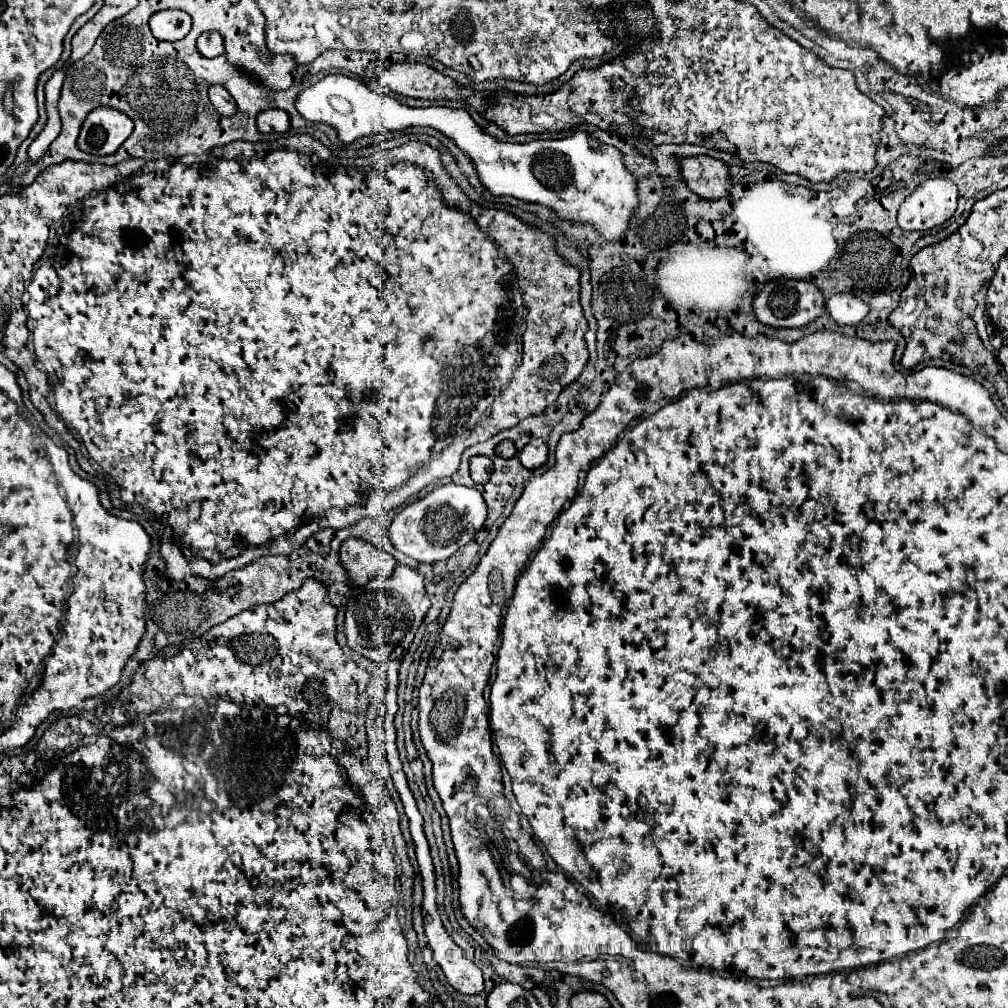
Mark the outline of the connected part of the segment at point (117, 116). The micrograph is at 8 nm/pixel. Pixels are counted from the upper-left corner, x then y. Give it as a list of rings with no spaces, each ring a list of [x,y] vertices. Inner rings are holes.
[[[101,106],[91,110],[85,118],[77,146],[81,152],[93,156],[109,156],[119,150],[119,146],[129,138],[133,122],[123,112]]]

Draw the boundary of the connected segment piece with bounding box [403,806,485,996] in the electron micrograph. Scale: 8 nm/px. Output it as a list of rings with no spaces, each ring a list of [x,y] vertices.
[[[403,806],[407,818],[409,818],[409,832],[411,832],[411,838],[413,838],[413,844],[415,844],[415,856],[417,856],[417,862],[419,862],[419,874],[421,874],[421,880],[423,880],[423,920],[425,920],[425,934],[427,934],[427,942],[433,950],[433,958],[435,962],[441,966],[441,970],[445,972],[445,978],[447,982],[461,994],[479,994],[483,992],[485,984],[483,984],[483,976],[481,976],[481,970],[463,956],[463,950],[451,940],[451,936],[445,932],[443,924],[441,924],[441,918],[439,918],[439,912],[437,912],[437,904],[435,904],[435,872],[433,872],[433,862],[431,862],[431,856],[429,856],[429,844],[427,844],[427,838],[423,834],[423,818],[417,810],[417,806]]]

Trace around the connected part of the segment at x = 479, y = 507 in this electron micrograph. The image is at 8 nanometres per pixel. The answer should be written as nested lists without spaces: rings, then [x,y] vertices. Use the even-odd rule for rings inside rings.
[[[447,484],[397,512],[389,528],[389,538],[399,552],[417,562],[439,562],[449,558],[459,546],[467,544],[481,530],[485,516],[487,506],[475,488]]]

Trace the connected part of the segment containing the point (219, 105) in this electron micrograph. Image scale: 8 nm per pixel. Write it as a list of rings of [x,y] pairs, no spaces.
[[[223,86],[209,88],[209,100],[221,116],[233,116],[237,112],[237,102],[231,98],[231,94]]]

